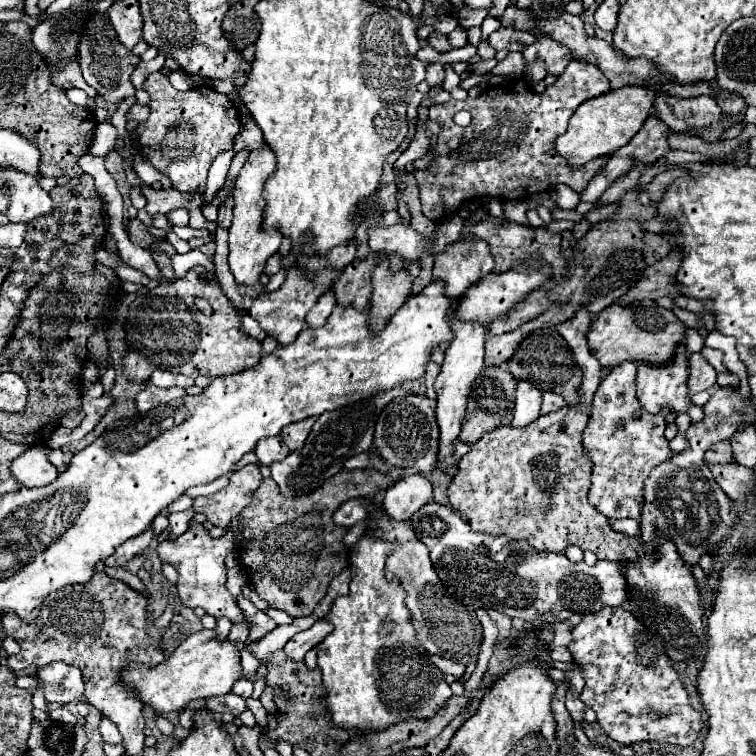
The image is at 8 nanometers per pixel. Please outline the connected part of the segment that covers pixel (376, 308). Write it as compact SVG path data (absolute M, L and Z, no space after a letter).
M382 258L380 266L376 266L372 272L372 286L374 292L370 298L370 326L374 330L380 330L406 300L412 290L412 282L404 270L392 274L388 270L388 260Z

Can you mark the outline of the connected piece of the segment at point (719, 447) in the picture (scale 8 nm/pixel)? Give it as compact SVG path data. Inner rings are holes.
M728 440L716 442L716 444L706 452L706 462L708 462L708 464L730 464L730 462L734 462L730 442L728 442Z

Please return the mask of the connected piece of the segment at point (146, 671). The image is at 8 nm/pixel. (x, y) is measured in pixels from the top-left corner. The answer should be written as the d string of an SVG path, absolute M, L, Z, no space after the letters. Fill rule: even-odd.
M200 630L194 632L190 638L186 638L170 658L156 666L146 666L142 662L134 662L128 658L124 662L124 670L120 670L120 682L122 686L136 696L144 706L154 710L154 714L166 714L166 712L178 712L188 702L196 698L212 698L220 694L228 694L232 690L232 684L240 678L240 654L230 644L220 644L216 640L214 630Z

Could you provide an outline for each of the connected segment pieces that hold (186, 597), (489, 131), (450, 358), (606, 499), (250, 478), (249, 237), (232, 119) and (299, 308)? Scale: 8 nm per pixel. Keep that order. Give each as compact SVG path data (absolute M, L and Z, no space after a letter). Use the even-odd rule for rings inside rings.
M192 524L182 536L174 542L160 542L158 556L166 558L178 570L178 596L184 606L196 608L202 606L206 614L214 618L228 618L232 624L250 626L244 612L238 608L236 598L226 588L226 566L224 558L236 550L236 538L240 538L240 530L230 530L222 538L212 538L202 524Z
M574 60L542 94L536 94L524 80L510 78L500 86L482 92L478 98L450 98L444 104L430 106L428 116L438 122L442 130L432 144L432 164L426 170L414 170L420 188L422 214L430 220L442 222L450 214L458 212L468 198L476 200L480 196L496 196L502 200L528 200L556 182L568 184L580 194L584 182L596 174L608 156L570 170L564 166L564 158L556 154L554 140L566 130L570 114L584 100L608 90L610 82L600 74L598 66ZM458 110L468 110L472 114L472 124L468 128L454 124L452 118Z
M452 320L452 330L454 330L454 340L450 342L450 348L446 350L446 360L442 364L442 372L438 374L438 378L434 382L434 388L438 392L436 418L438 418L440 432L442 432L442 438L440 438L440 468L454 476L458 466L452 460L452 454L454 454L452 442L460 434L460 426L462 426L462 420L464 420L464 414L466 414L466 398L468 398L468 390L472 386L472 380L484 368L486 330L480 324L464 324L464 322L456 322L456 320Z
M624 362L616 368L612 368L608 374L604 374L594 402L592 402L592 414L588 418L588 426L582 432L582 448L590 462L594 462L592 468L592 484L588 492L588 502L602 512L608 518L634 518L642 520L642 508L644 508L644 480L648 478L650 470L674 456L674 450L670 448L664 430L666 430L666 416L672 412L670 408L662 408L658 414L646 412L638 398L636 398L636 364Z
M246 464L240 470L234 470L230 474L230 482L226 488L210 494L194 498L194 512L202 512L212 526L228 528L230 520L238 516L248 502L252 502L254 492L258 490L262 482L260 466L258 464Z
M268 146L250 152L250 156L246 158L246 164L242 166L236 184L234 184L234 218L232 218L232 226L230 226L230 254L228 254L228 266L230 272L234 274L234 280L242 286L254 286L264 268L266 268L266 260L278 252L282 238L274 234L274 230L260 230L260 212L264 208L264 198L262 198L262 188L264 182L268 178L268 174L272 174L272 170L276 168L276 156L272 154L272 150L268 150Z
M162 72L146 76L144 90L150 96L150 118L140 122L134 130L138 134L140 154L162 174L172 180L172 186L180 192L204 192L208 168L220 152L232 148L234 138L240 132L238 108L228 96L218 94L212 88L190 88L180 92L170 86Z
M288 270L284 284L272 292L272 294L262 294L254 300L252 308L250 308L250 316L260 324L260 328L278 342L278 346L286 346L290 342L296 340L296 336L306 328L306 314L310 312L310 308L314 306L314 302L318 300L320 294L324 294L326 290L332 288L332 282L336 282L340 276L340 272L336 270L324 270L322 274L314 274L312 282L308 280L308 276L300 276L296 270Z

